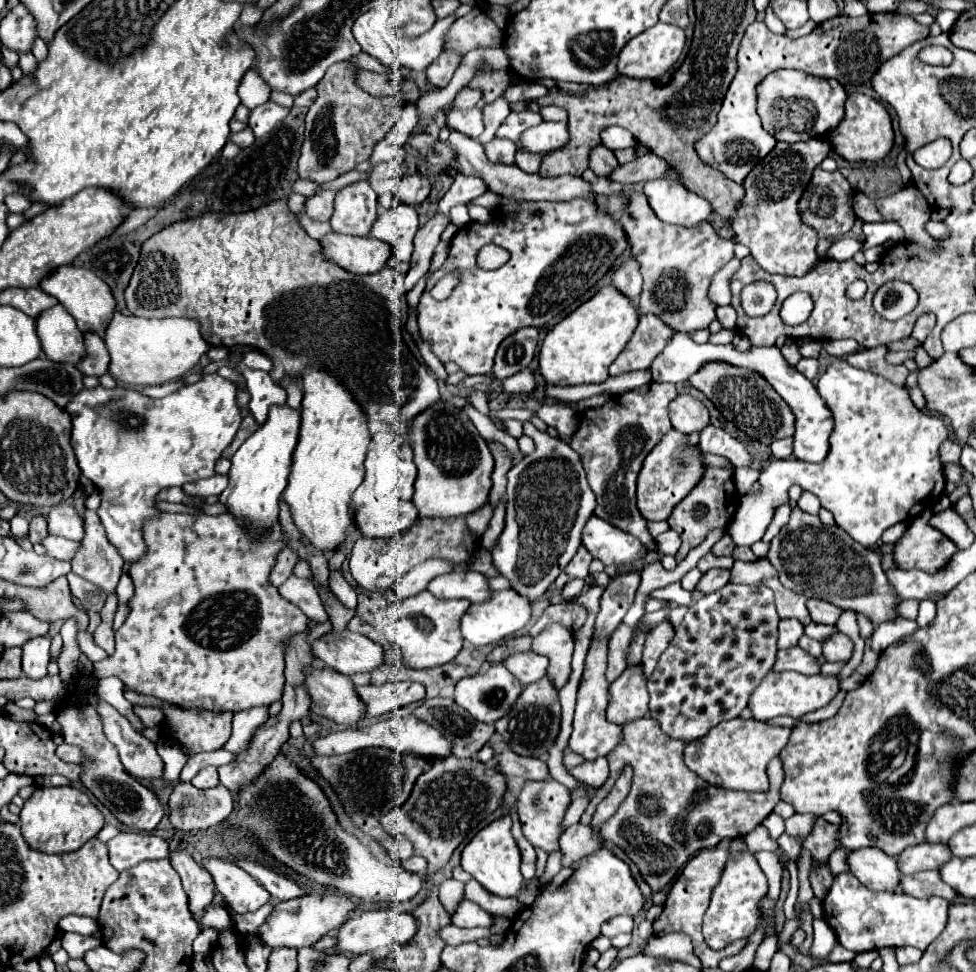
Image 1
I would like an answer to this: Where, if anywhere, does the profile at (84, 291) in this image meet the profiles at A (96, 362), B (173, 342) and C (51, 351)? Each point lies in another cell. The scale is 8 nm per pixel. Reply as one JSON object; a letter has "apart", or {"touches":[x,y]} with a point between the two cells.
{"A":{"touches":[94,332]},"B":{"touches":[108,323]},"C":{"touches":[71,316]}}

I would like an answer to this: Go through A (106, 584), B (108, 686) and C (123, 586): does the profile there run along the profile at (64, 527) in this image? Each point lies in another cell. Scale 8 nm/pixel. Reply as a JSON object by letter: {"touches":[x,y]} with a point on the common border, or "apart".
{"A":{"touches":[83,529]},"B":"apart","C":"apart"}

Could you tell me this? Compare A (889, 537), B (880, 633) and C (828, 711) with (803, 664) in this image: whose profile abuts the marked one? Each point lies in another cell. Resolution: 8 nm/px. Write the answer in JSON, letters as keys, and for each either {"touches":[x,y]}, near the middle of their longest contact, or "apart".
{"A":"apart","B":"apart","C":"apart"}

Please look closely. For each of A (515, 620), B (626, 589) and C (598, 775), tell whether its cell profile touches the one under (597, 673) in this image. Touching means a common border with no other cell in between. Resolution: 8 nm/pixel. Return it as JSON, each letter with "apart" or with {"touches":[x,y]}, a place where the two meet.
{"A":"apart","B":{"touches":[600,640]},"C":{"touches":[595,758]}}

